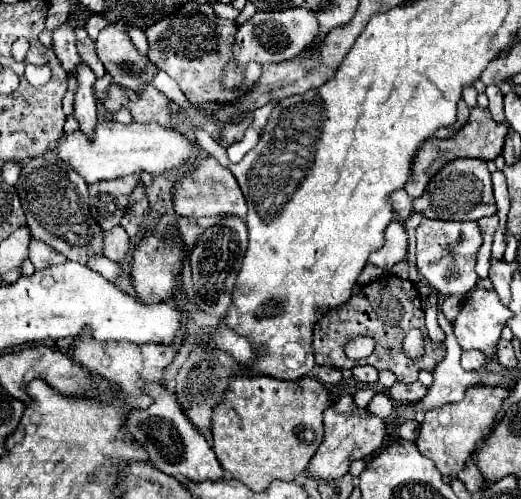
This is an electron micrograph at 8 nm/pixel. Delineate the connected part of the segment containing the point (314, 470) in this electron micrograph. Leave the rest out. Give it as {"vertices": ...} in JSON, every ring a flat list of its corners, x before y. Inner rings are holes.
{"vertices":[[342,394,324,410,324,440,308,464,308,474,316,480,334,480,348,472,350,462,376,454,386,440,386,418,372,416,368,408,358,408,352,394]]}

